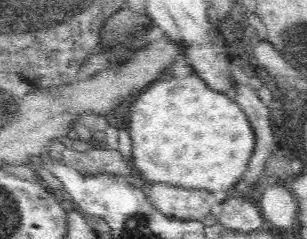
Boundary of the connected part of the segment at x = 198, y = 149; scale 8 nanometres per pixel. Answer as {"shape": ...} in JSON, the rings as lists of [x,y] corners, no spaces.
{"shape":[[[198,74],[156,80],[128,104],[127,130],[132,139],[132,164],[148,184],[163,183],[211,192],[229,190],[246,173],[256,139],[246,113],[231,97],[212,90]]]}

